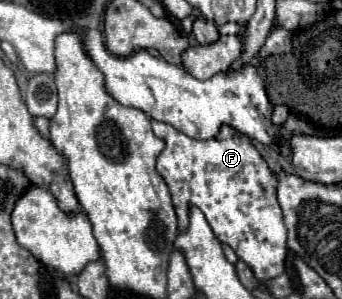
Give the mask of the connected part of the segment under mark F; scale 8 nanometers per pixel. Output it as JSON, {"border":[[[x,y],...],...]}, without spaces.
{"border":[[[152,121],[152,131],[164,141],[156,171],[168,185],[178,215],[178,229],[188,227],[188,207],[196,205],[220,243],[228,243],[234,253],[252,267],[262,283],[284,271],[286,225],[276,199],[276,175],[268,169],[252,141],[236,129],[222,125],[219,135],[208,141],[186,137],[168,123]]]}

